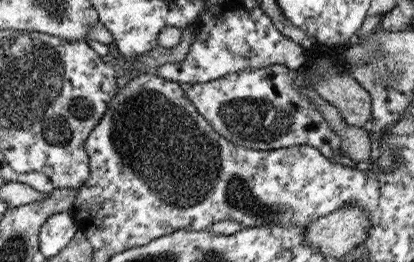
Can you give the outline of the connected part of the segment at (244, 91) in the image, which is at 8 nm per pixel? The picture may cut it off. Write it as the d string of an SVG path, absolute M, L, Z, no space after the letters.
M272 64L256 70L242 70L226 74L210 82L194 83L186 87L186 96L208 120L218 134L236 143L239 147L252 150L276 150L296 145L310 145L317 148L326 158L344 154L342 138L328 126L326 118L314 108L314 104L294 88L294 70L284 64Z

